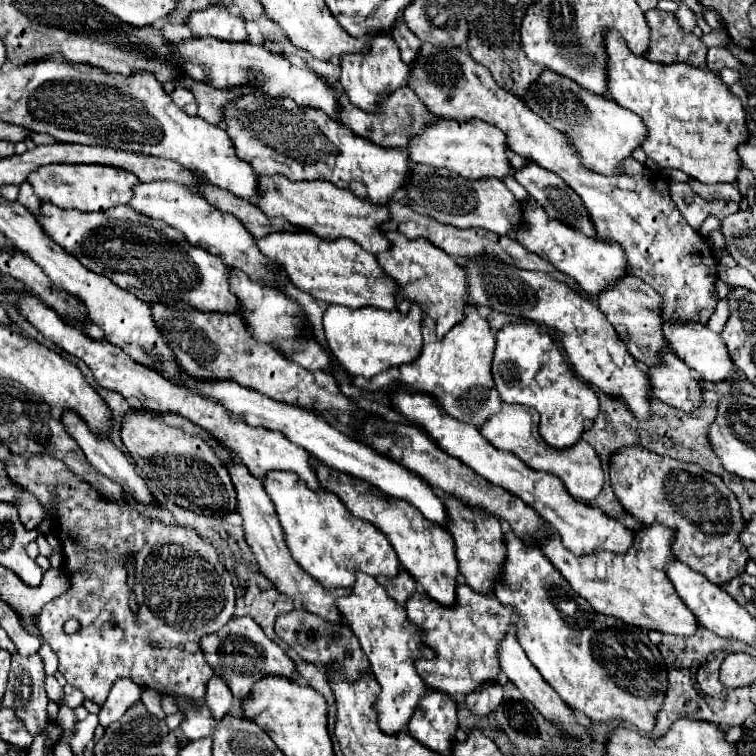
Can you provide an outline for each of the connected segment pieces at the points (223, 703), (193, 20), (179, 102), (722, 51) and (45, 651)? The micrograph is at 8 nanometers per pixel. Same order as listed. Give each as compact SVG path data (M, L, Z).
M212 676L208 680L208 690L206 690L206 704L210 706L212 714L220 720L222 716L228 714L228 708L232 704L232 692L226 686L224 680L220 680L218 676Z
M220 6L194 12L194 16L190 16L188 28L196 36L214 36L218 40L228 40L228 42L248 40L244 18L230 14L226 8Z
M176 86L176 90L174 90L170 96L172 96L174 104L176 104L178 108L182 108L186 114L190 114L190 116L196 114L198 106L196 106L194 94L192 94L188 88L184 88L184 86Z
M724 46L710 48L708 50L708 68L714 70L714 72L720 72L724 66L734 68L734 70L738 70L740 73L745 72L742 62L736 60L728 48L724 48Z
M43 638L41 639L41 658L44 664L45 673L54 675L58 671L58 657Z

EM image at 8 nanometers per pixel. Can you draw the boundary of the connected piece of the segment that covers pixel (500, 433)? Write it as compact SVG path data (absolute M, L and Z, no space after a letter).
M502 402L500 412L494 414L494 416L490 416L482 424L480 434L490 444L494 444L494 448L504 450L504 452L514 452L532 470L556 474L562 480L562 484L566 486L568 494L574 496L576 500L590 502L590 500L594 500L602 492L604 472L602 472L600 458L598 458L596 450L588 442L584 442L584 440L578 440L572 448L564 448L564 450L548 446L542 440L542 436L538 434L538 412L534 408L530 408L530 406Z

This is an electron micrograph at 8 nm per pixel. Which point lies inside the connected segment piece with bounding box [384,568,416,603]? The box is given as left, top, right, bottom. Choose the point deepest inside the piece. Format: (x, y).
(404, 584)

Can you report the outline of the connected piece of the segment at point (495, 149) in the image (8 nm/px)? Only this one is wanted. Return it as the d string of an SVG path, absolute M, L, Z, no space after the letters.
M440 116L440 120L428 124L418 136L410 138L408 156L410 156L410 162L430 164L434 168L448 168L468 180L480 180L486 176L504 180L504 176L514 174L514 170L506 160L506 136L502 136L498 128L482 120L460 122L454 118Z

